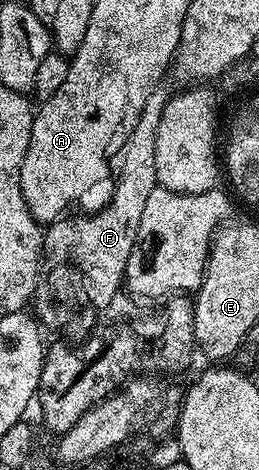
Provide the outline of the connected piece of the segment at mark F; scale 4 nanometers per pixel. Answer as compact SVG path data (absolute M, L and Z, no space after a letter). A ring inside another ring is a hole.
M160 86L148 94L144 110L128 138L122 156L122 169L118 172L118 185L114 188L114 197L95 216L86 216L83 220L59 218L49 225L44 232L44 252L58 266L71 263L73 256L82 252L82 260L90 264L88 288L92 300L98 304L110 304L114 295L124 288L126 270L130 267L130 255L138 244L140 217L144 215L144 205L148 203L148 194L159 187L156 178L156 130L160 126L162 111L170 101L171 89Z

